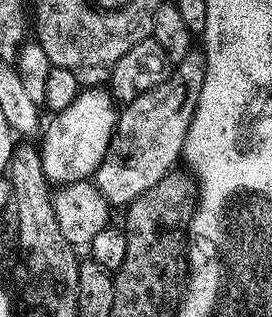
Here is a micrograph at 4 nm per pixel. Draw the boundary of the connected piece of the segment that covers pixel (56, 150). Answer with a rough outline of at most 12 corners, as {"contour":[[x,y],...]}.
{"contour":[[105,87],[79,91],[45,125],[51,185],[97,172],[119,109]]}

